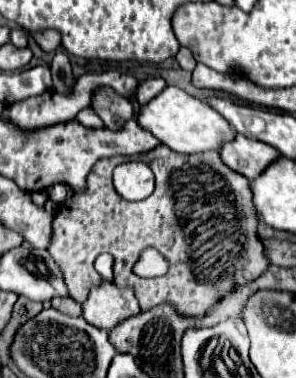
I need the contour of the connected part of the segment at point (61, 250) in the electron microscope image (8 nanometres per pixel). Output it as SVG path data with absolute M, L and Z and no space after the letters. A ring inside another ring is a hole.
M158 145L150 149L150 153L140 153L136 159L144 161L152 169L152 173L156 175L156 189L148 199L134 203L120 199L112 185L114 167L128 159L132 157L100 159L94 165L94 171L90 171L90 181L86 181L86 189L82 193L72 193L66 201L58 205L52 221L52 241L48 251L56 265L62 269L72 299L84 303L88 291L98 285L100 275L94 269L94 259L100 253L110 253L114 257L114 279L120 287L134 289L136 299L140 301L140 309L150 309L154 305L170 301L182 315L204 315L212 307L214 299L226 293L226 287L254 281L266 271L268 259L256 233L258 217L252 205L248 179L226 167L218 151L188 155L174 153L166 145ZM146 247L158 249L170 261L170 271L166 275L144 279L132 273L130 267L138 261L140 251Z

